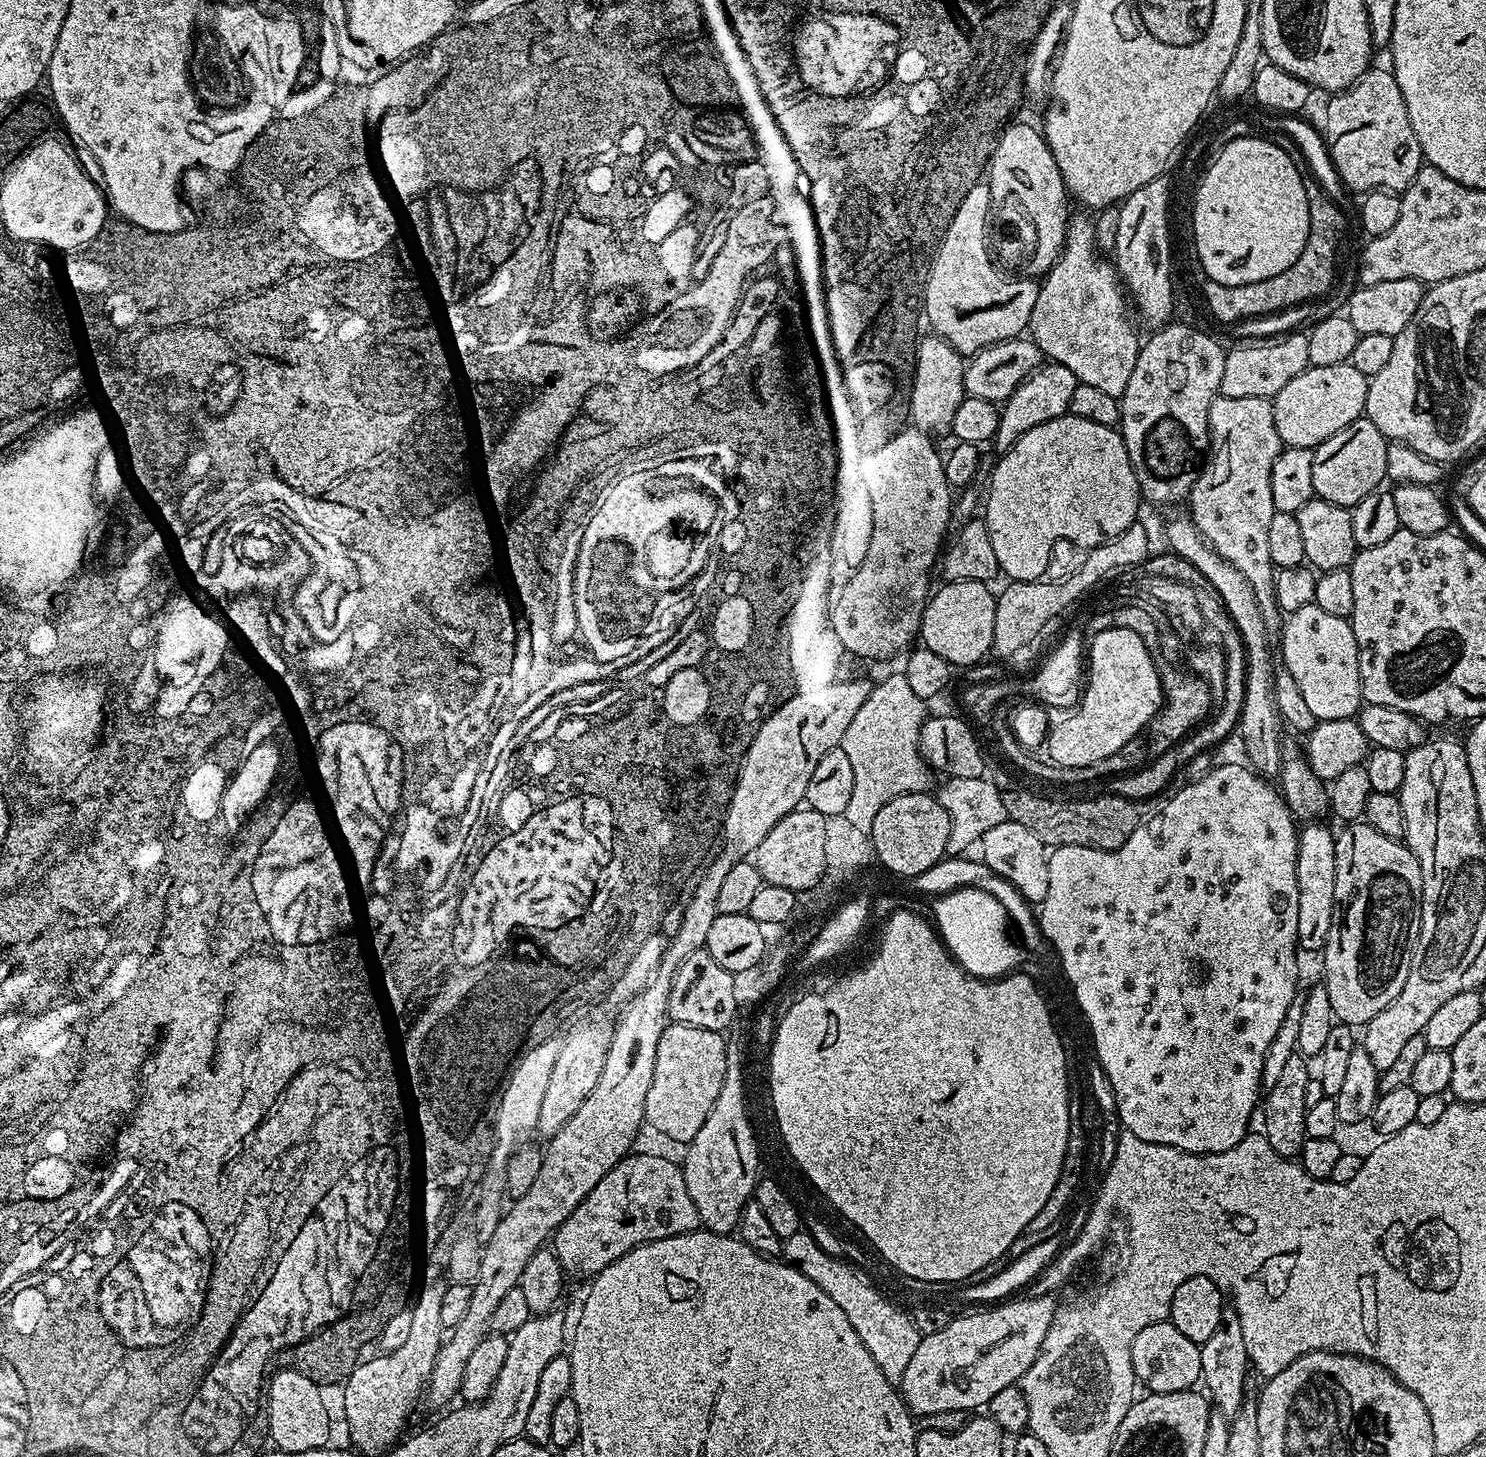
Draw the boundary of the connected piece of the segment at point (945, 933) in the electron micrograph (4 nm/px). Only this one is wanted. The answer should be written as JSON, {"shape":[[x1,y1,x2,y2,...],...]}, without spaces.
{"shape":[[975,887,956,888,933,899,934,926,952,958,969,975,995,979,1007,975,1024,957,1021,943,1015,938,1004,906]]}

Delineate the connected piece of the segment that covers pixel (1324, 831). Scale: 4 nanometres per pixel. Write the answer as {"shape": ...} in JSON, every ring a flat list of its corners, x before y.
{"shape":[[1308,822,1299,829,1296,837,1296,877,1298,878,1298,934,1296,935,1296,943,1299,951,1304,952,1316,952,1316,954,1323,953,1324,944,1328,941,1328,935,1330,934,1330,926,1332,925,1332,919,1334,918,1334,846,1336,845,1336,838,1333,829,1328,829,1324,822]]}

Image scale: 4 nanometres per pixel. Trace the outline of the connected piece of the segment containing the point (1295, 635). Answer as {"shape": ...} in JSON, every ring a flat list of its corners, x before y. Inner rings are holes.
{"shape":[[1310,603,1302,606,1302,610,1291,613,1283,621,1284,632,1284,660,1283,667,1288,668,1302,690,1302,699,1306,706,1310,706,1310,714,1314,714,1317,721,1346,720,1355,717,1362,707,1360,695,1360,671,1358,670,1358,642,1354,638,1354,630,1348,620,1334,618,1334,614,1326,614,1318,605]]}

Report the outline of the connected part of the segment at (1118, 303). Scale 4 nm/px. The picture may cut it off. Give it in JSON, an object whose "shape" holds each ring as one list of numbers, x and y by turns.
{"shape":[[1074,221,1072,229,1067,229,1062,251,1037,290,1037,301,1034,302,1030,315,1030,339,1040,347,1041,353,1051,363,1061,364,1066,370,1073,372,1079,383,1094,386,1102,392,1119,394,1124,391,1130,370,1134,368,1141,341,1136,340,1131,326,1128,325,1128,316,1124,313,1126,298,1118,285,1116,274,1109,265,1107,268,1104,264,1096,264,1096,257,1093,229,1089,221]]}

